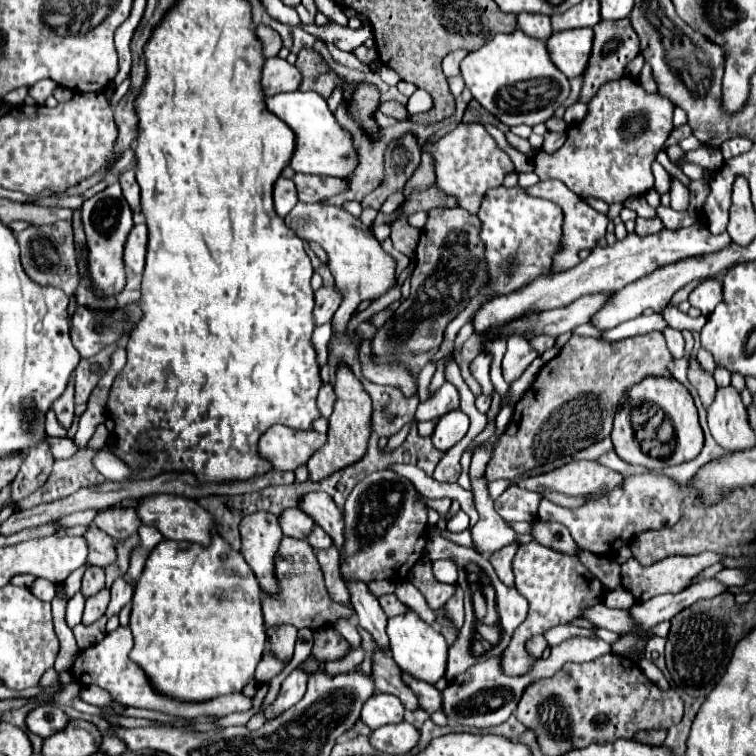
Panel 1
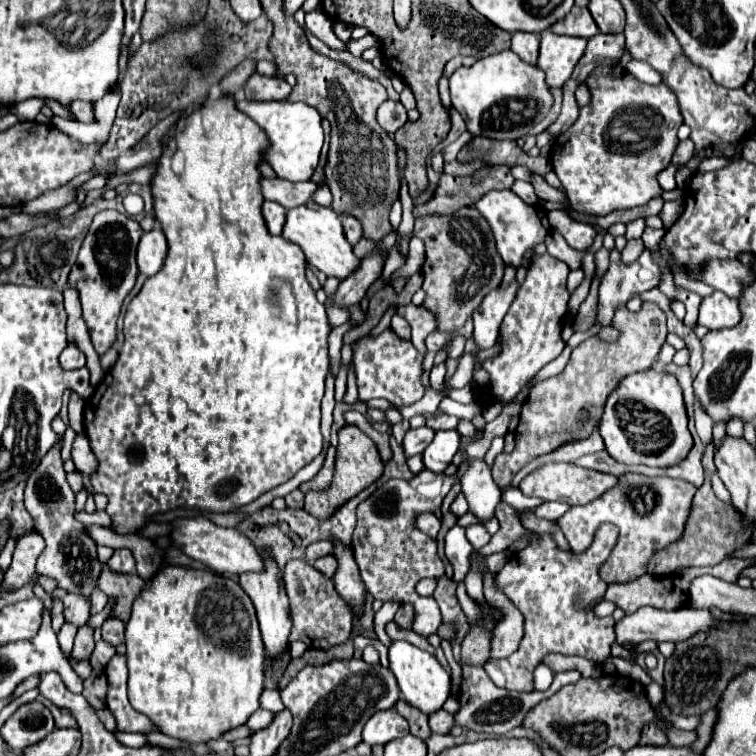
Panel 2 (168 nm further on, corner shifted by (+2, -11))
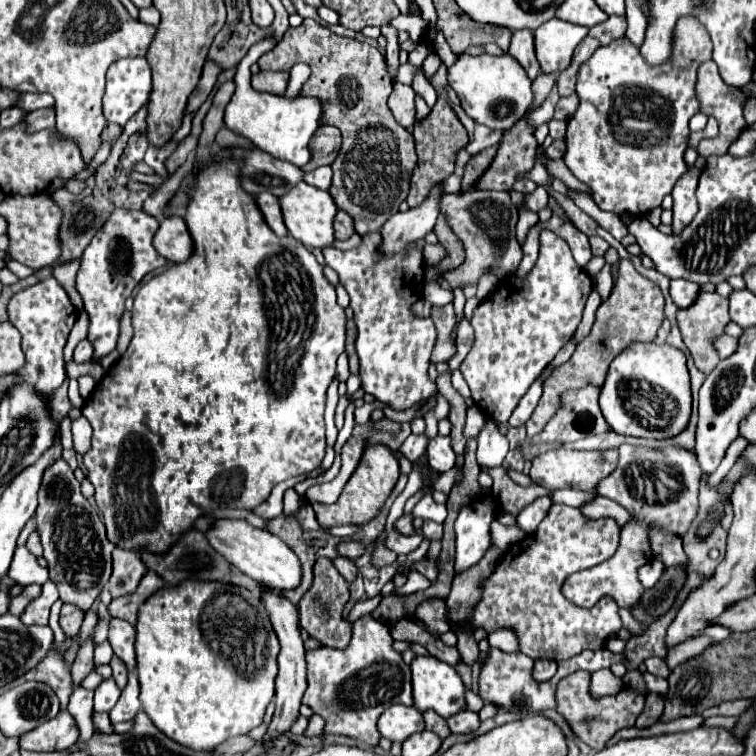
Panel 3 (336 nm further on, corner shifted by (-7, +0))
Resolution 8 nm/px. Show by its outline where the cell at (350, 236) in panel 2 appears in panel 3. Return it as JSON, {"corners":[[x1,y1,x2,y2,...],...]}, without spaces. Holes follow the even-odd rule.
{"corners":[[339,211,337,213,337,239,347,241,353,233,355,233,353,217,349,213,345,213,345,211]]}

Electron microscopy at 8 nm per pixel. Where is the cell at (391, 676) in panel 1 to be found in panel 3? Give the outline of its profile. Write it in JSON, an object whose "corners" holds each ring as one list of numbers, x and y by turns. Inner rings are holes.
{"corners":[[433,709,423,711,423,721,425,721,425,729,437,733,441,739,445,739,445,737,451,733,449,727,447,727,447,723,445,723,445,719,443,719,441,715,433,713]]}

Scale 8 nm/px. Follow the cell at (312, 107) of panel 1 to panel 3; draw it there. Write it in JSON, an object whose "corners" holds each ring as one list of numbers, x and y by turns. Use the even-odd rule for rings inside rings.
{"corners":[[261,41,261,45,255,45,253,49,249,49,245,59,237,67,237,73,235,73,237,89,233,93,233,99,227,105,227,111,225,111,227,127,231,131,241,133,247,139,251,139,261,151,267,151,281,161,289,161,297,167,303,167,311,161,309,141,311,141,313,133,321,127,323,107,321,107,321,101,317,97,293,97,293,99,289,99,285,95,261,93,261,91,255,91,251,87,249,67,255,63,255,57,261,57,273,45,275,43,271,43,271,41]]}

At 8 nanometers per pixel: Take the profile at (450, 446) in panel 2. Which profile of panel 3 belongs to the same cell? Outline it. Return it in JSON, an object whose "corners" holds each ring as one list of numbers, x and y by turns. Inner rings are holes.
{"corners":[[437,435,431,443,429,443,429,449,427,449,427,459,429,459,429,467,439,471,439,473,445,473,449,471,453,465,455,465,455,451,451,447,451,437,443,437,443,435]]}

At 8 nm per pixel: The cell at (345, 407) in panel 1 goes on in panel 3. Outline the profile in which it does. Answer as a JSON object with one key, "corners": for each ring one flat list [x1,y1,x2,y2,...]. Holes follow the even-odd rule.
{"corners":[[383,443,367,445,353,477,343,487,343,493,337,499,337,503,333,503,333,505,313,503,319,525,323,529,331,529,335,525,361,525,361,523,373,519,377,515,377,511,383,507,383,501,387,499,391,489,395,487,397,477,399,477,399,463,397,463,397,457,393,455,393,451]]}

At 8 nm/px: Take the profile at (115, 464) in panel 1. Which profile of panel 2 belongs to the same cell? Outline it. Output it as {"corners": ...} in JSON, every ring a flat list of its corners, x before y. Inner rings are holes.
{"corners":[[82,432,76,434,76,438,74,438,74,444,72,444,72,462,74,462,76,470,82,472,82,474,90,476,90,472,96,472,96,466,98,466,96,456,92,454,88,438]]}

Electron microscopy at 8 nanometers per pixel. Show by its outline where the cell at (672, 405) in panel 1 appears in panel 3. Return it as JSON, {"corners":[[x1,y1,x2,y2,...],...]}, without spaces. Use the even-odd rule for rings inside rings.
{"corners":[[629,345,611,363,605,387,601,387,599,405,605,421,619,435,657,441,679,435,691,419,691,383,685,355,671,345]]}

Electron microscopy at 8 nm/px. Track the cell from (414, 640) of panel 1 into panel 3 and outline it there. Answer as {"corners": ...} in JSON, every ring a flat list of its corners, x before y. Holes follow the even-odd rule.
{"corners":[[415,655,411,661,413,699,419,711,433,709,449,717,465,709,465,685,455,667,435,655]]}

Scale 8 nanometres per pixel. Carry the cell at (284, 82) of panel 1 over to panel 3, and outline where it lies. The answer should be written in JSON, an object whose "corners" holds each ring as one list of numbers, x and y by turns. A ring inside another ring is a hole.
{"corners":[[259,71,251,77,253,89,267,91,275,95,283,95,289,85,289,73,287,71]]}

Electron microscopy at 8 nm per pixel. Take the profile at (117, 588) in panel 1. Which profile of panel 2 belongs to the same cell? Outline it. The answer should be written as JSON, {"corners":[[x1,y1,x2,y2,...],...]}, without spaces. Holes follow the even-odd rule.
{"corners":[[112,618,112,620,106,620,102,624,102,640,112,644,112,646,120,646,124,644,124,622]]}

